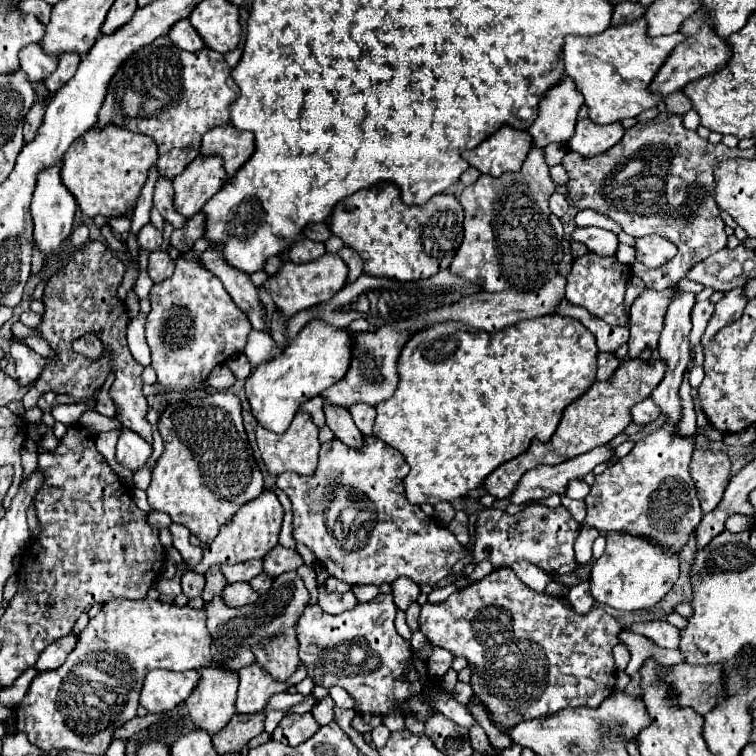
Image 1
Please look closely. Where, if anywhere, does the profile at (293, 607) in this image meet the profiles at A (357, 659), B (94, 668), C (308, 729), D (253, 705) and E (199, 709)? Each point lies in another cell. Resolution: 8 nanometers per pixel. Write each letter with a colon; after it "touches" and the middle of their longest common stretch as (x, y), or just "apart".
A: touches (300, 616)
B: touches (210, 635)
C: apart
D: touches (245, 666)
E: touches (223, 668)

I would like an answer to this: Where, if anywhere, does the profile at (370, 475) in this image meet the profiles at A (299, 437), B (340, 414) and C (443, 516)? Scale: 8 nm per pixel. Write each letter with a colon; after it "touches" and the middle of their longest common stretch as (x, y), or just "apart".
A: touches (303, 474)
B: touches (351, 446)
C: touches (439, 522)

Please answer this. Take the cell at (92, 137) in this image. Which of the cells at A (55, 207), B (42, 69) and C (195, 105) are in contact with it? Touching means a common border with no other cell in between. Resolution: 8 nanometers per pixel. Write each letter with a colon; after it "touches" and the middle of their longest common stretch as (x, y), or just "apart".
A: touches (66, 186)
B: apart
C: touches (147, 135)

